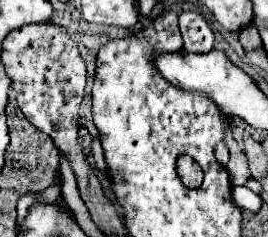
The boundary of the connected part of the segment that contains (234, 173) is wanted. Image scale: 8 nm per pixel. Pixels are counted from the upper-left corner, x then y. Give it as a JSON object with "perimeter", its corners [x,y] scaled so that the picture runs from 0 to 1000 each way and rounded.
{"perimeter":[[[858,536],[840,561],[836,603],[847,603],[854,646],[862,646],[862,671],[847,688],[847,722],[862,738],[862,764],[929,764],[937,755],[937,722],[929,722],[929,696],[922,696],[929,679],[922,679],[907,629],[892,620],[892,603],[869,582]]]}

